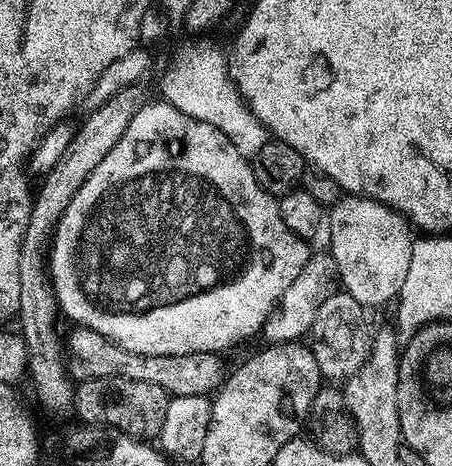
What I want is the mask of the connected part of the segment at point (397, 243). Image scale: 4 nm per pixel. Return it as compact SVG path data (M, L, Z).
M346 194L341 198L345 199L339 200L333 212L327 215L327 251L337 266L340 286L367 309L392 304L400 295L403 281L407 281L407 268L411 266L411 249L415 242L411 224L404 215L364 195Z

